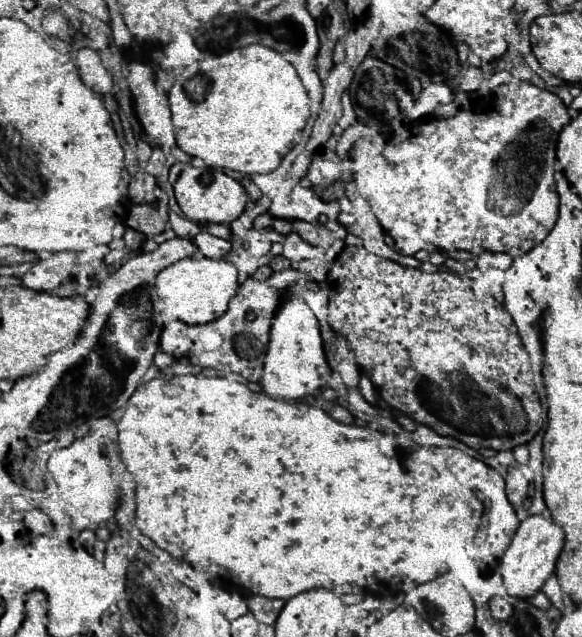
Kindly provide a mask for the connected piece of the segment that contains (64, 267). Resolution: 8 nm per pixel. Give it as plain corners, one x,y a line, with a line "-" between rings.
73,252
51,254
49,258
35,262
31,270
21,278
21,284
37,292
53,292
69,278
75,264
77,262

